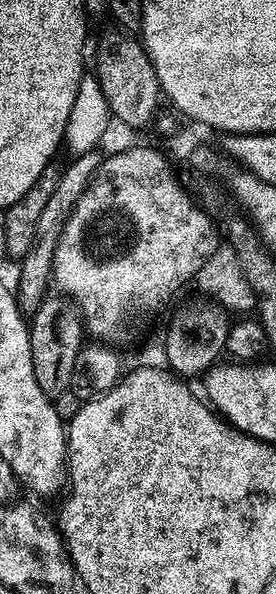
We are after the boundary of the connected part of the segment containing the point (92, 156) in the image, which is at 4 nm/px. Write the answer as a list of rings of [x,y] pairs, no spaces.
[[[96,149],[74,156],[66,164],[63,177],[61,177],[54,194],[50,196],[50,200],[48,200],[40,218],[37,220],[32,245],[19,263],[21,264],[21,269],[19,271],[19,289],[17,288],[17,293],[24,302],[25,300],[31,303],[37,300],[40,302],[44,298],[46,294],[44,291],[52,280],[54,251],[58,247],[58,239],[65,228],[65,222],[69,220],[79,197],[86,191],[86,187],[93,178],[93,174],[101,166],[102,158],[102,152]]]

